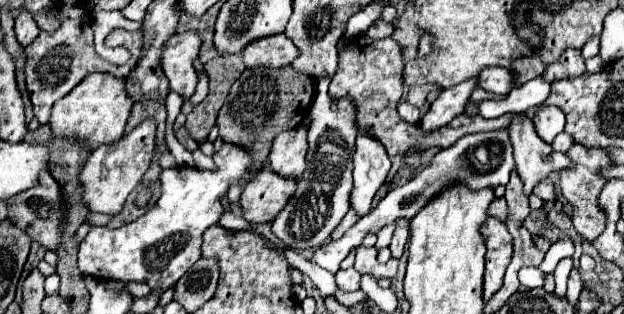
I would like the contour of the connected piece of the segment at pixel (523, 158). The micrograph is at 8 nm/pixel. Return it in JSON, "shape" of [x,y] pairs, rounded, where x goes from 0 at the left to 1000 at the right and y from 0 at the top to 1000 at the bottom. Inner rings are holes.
{"shape":[[[840,373],[821,379],[821,392],[814,398],[814,417],[824,468],[827,545],[840,583],[843,621],[853,621],[853,602],[865,583],[865,570],[875,570],[885,545],[894,545],[913,525],[904,487],[888,481],[878,455],[872,455],[859,430],[849,379],[840,379]]]}

